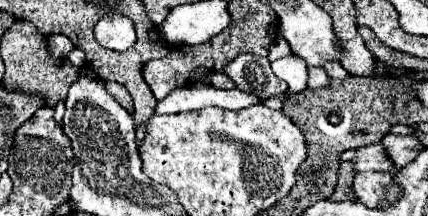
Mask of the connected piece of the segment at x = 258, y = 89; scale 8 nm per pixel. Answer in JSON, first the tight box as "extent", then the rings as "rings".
{"extent":[225,53,287,101],"rings":[[[243,53],[225,67],[225,73],[235,81],[239,91],[253,93],[259,101],[287,93],[287,83],[273,75],[267,57]]]}

